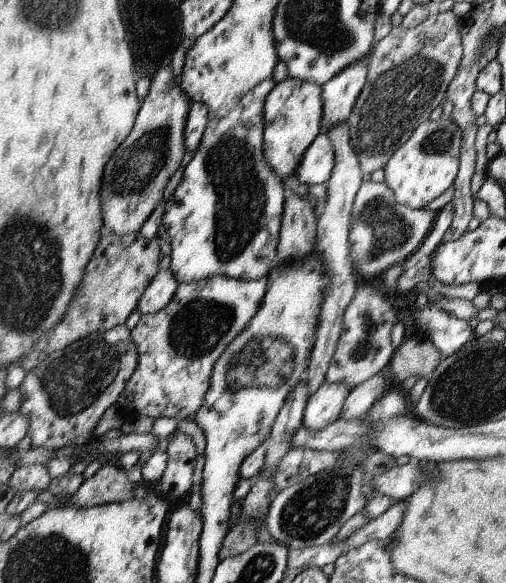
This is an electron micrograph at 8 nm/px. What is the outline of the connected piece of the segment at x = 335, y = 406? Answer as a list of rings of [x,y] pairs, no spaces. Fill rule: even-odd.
[[[325,383],[307,400],[302,425],[307,430],[318,432],[340,419],[348,398],[349,388],[343,384]]]

